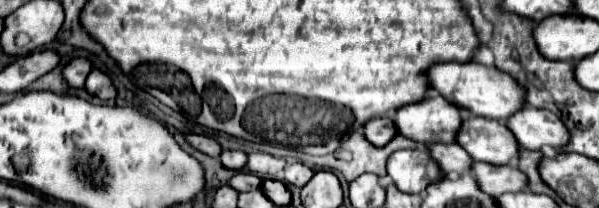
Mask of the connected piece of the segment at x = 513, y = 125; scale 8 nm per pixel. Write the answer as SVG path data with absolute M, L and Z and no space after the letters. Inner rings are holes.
M522 108L506 122L506 126L526 150L540 150L542 146L562 148L566 146L566 140L570 140L570 132L566 132L562 120L550 110Z

